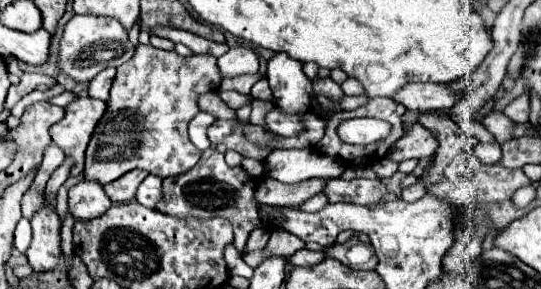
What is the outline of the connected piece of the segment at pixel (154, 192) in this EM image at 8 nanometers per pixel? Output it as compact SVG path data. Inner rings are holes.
M147 175L147 179L139 185L137 197L135 197L141 205L145 207L157 207L157 203L163 199L163 185L161 185L161 177L155 175Z

